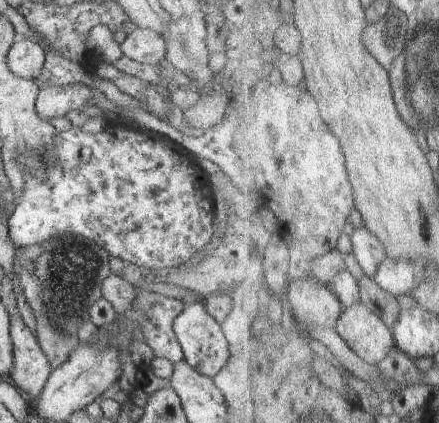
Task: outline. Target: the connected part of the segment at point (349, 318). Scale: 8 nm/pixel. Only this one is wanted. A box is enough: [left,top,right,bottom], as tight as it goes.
[337,303,398,364]

